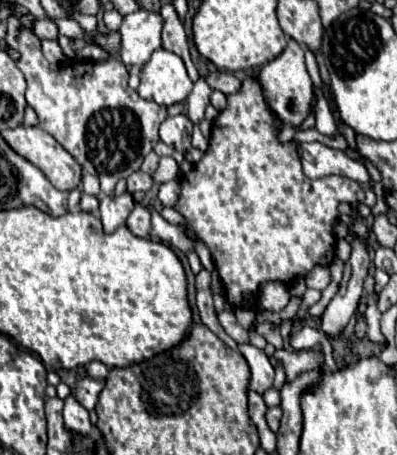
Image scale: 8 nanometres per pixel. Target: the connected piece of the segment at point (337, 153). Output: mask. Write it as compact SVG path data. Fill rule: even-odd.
M298 143L298 155L304 167L304 173L310 179L320 179L326 175L350 177L358 183L368 183L370 175L364 165L346 157L344 151L332 149L324 143Z

